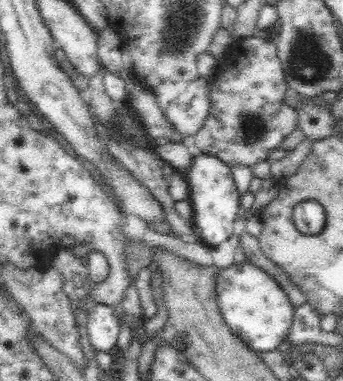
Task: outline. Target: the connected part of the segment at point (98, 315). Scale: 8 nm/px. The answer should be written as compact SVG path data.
M97 304L90 315L89 335L93 346L101 351L111 351L117 347L119 335L121 335L121 317L117 314L118 307L106 304Z

